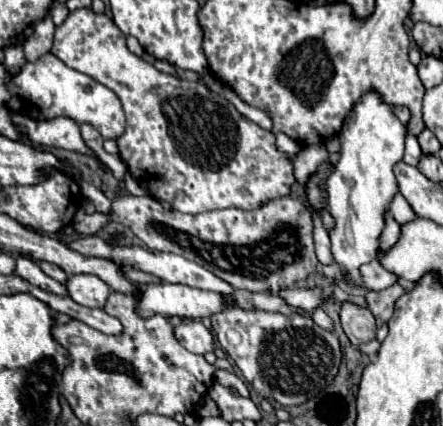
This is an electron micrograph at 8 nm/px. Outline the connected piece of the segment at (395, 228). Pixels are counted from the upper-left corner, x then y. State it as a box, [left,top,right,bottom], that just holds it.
[381,215,401,253]

